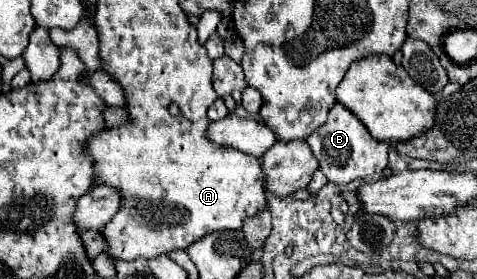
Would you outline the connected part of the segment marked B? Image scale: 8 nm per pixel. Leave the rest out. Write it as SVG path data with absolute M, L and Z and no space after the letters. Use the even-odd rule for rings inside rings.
M336 103L330 109L328 121L322 127L318 127L312 135L308 135L306 141L314 157L318 159L322 173L328 177L328 181L336 185L346 185L346 183L352 183L354 179L378 175L388 165L388 143L376 141L368 133L368 129L340 103Z

